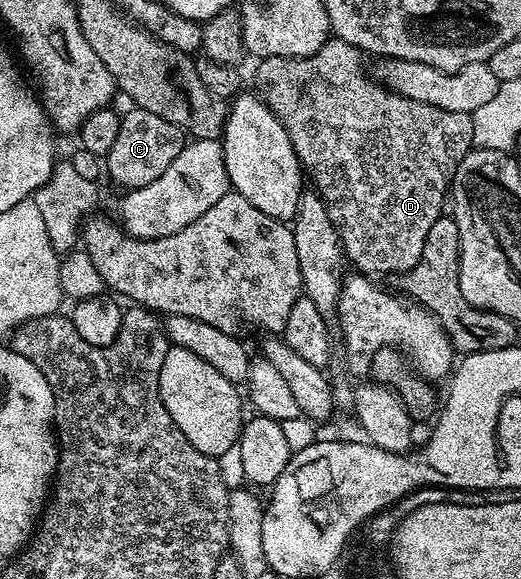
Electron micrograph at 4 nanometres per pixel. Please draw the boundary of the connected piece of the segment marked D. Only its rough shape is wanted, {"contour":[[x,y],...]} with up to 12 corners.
{"contour":[[328,40],[255,92],[365,275],[408,273],[471,113]]}

